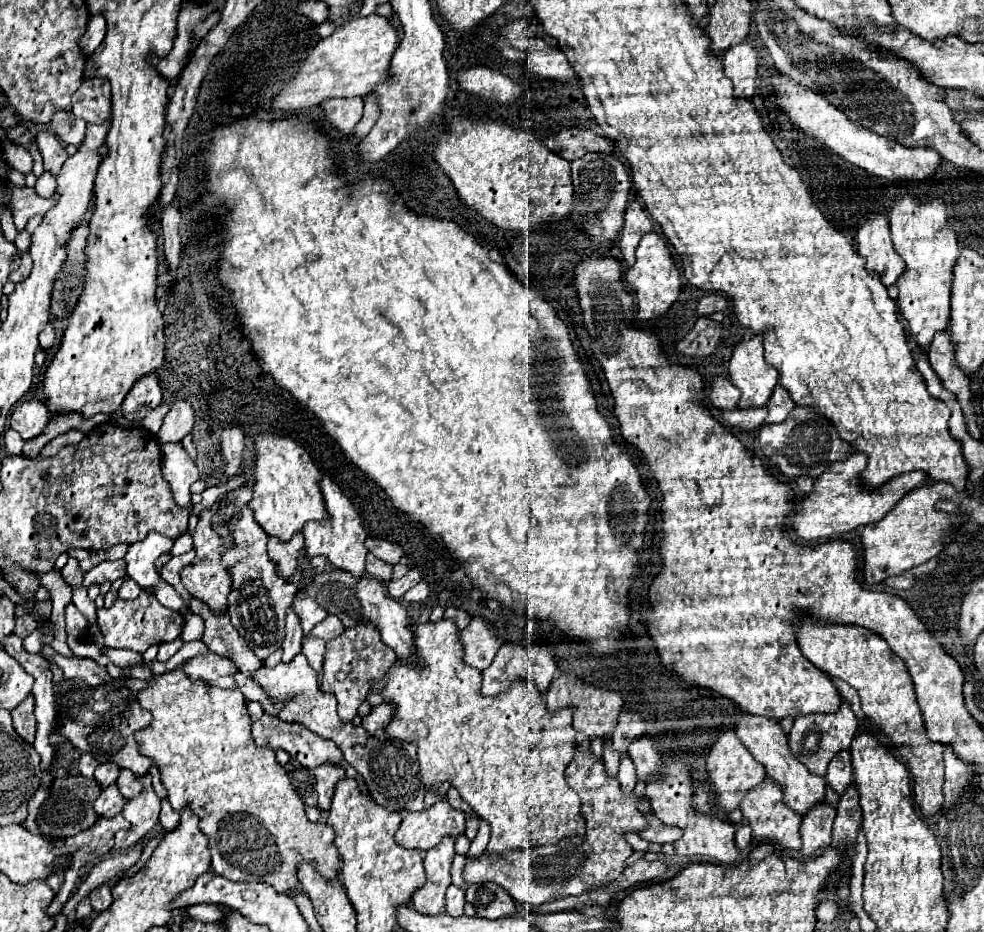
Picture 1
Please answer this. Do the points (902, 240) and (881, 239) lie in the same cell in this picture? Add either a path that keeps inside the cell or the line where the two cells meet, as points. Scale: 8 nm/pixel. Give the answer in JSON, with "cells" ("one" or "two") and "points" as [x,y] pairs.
{"cells":"two","points":[[888,214],[893,246],[905,263],[904,272],[899,276],[895,285]]}

